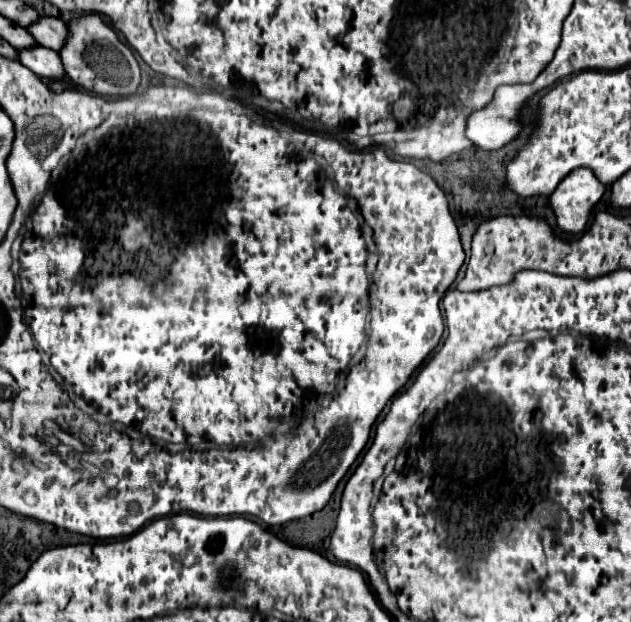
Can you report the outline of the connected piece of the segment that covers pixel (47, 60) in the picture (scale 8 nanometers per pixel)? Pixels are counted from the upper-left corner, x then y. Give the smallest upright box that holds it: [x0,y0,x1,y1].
[18,44,64,78]

